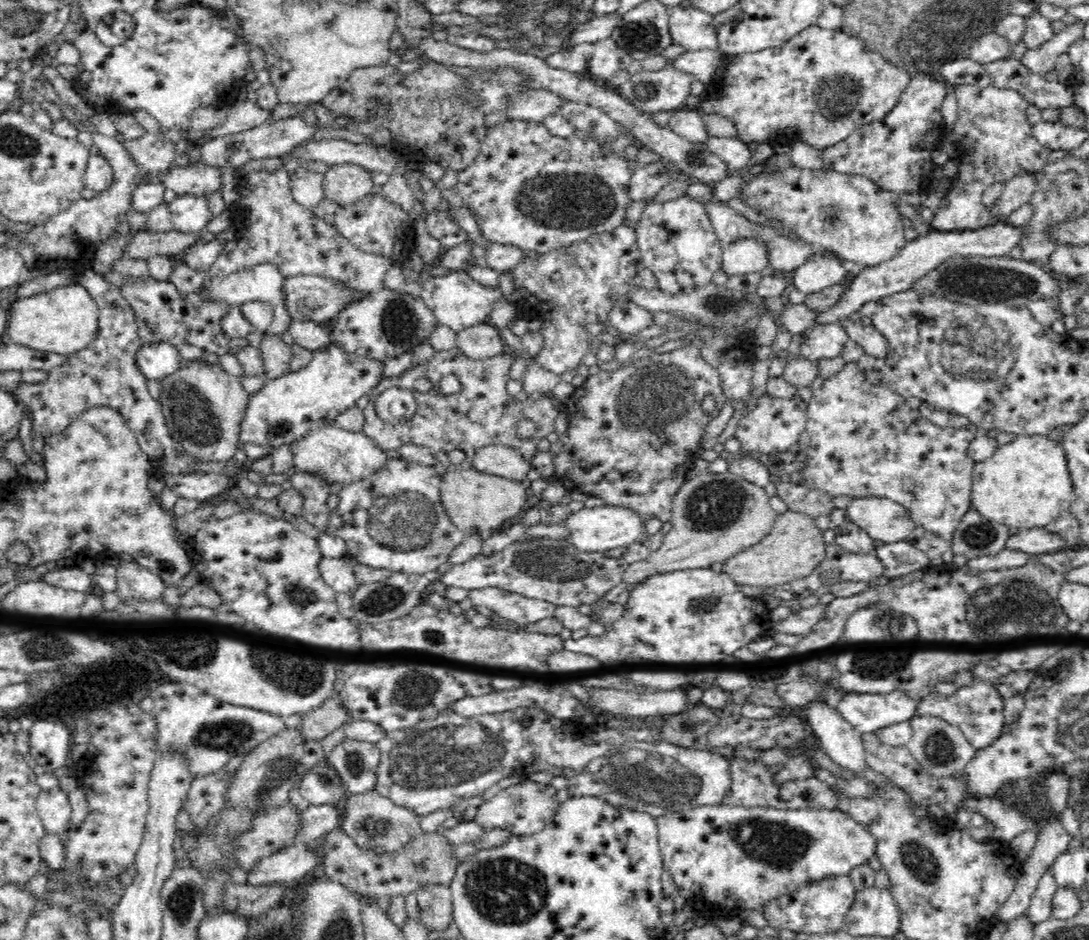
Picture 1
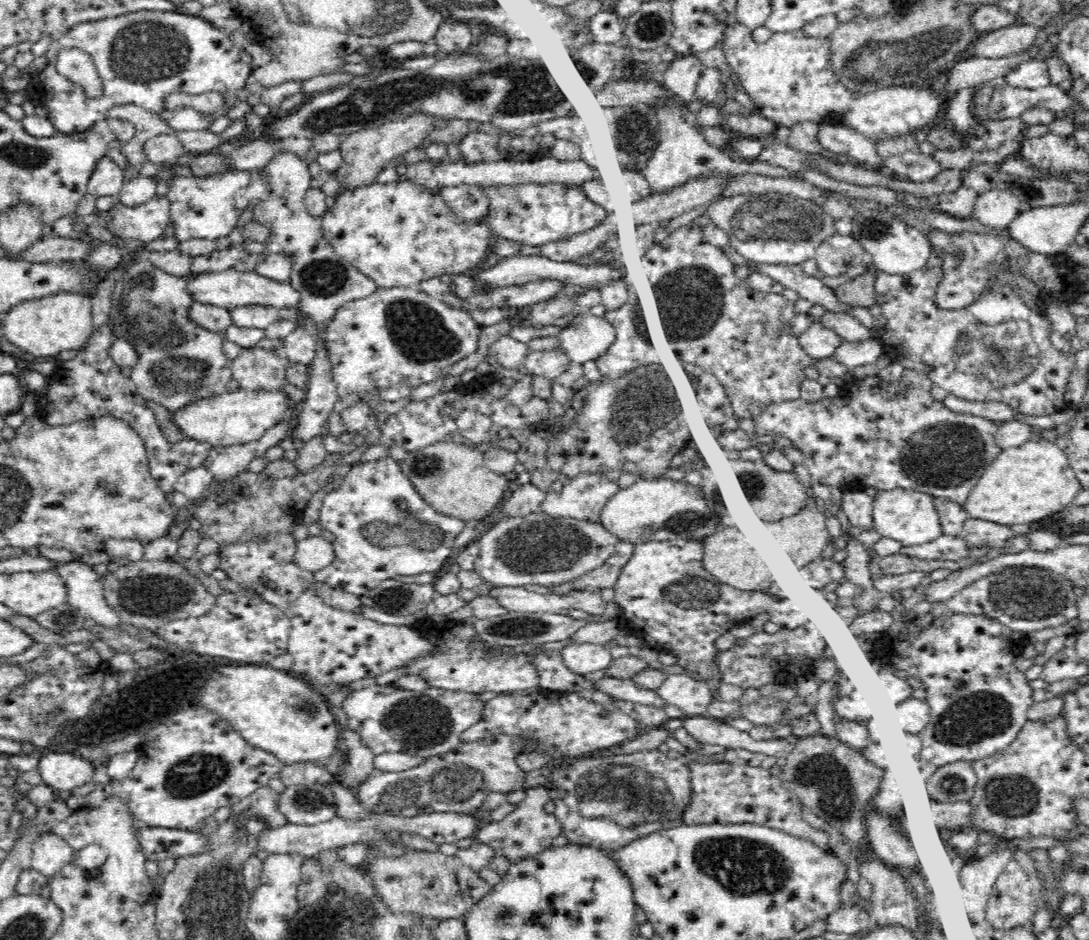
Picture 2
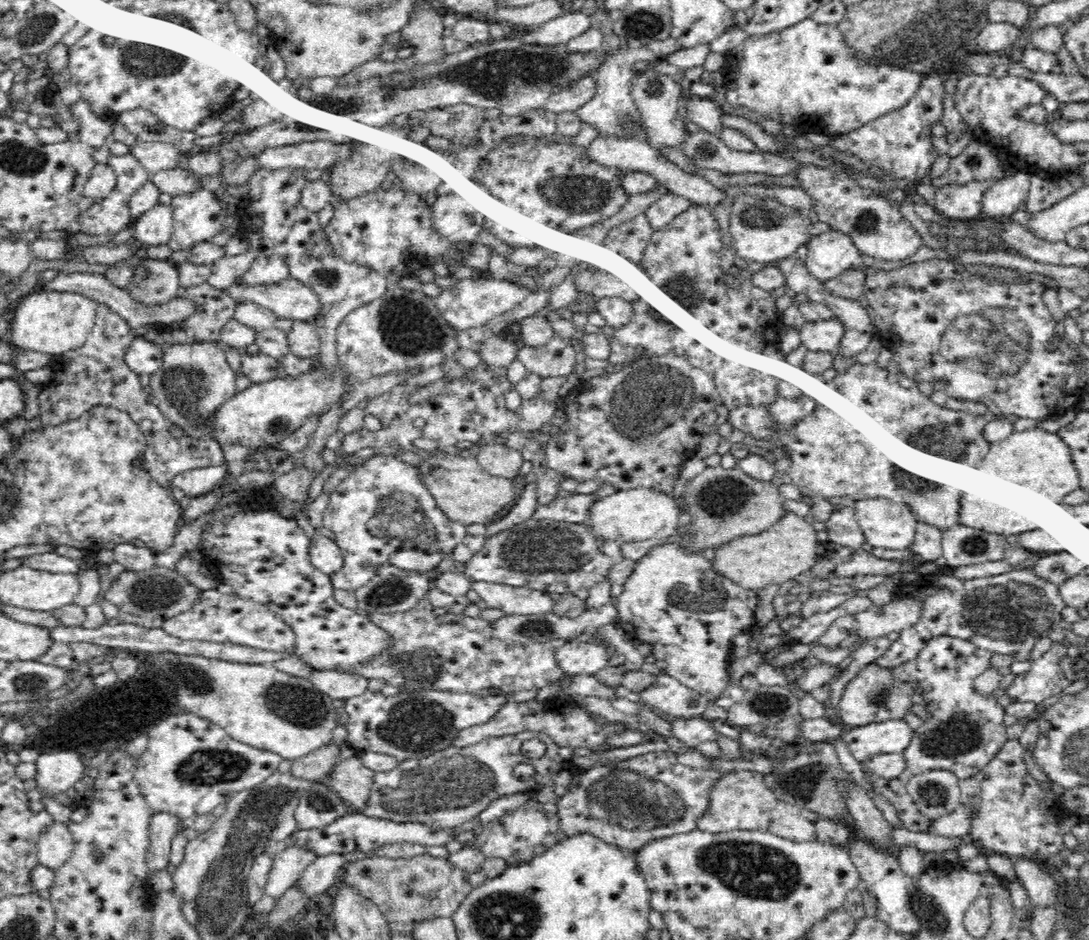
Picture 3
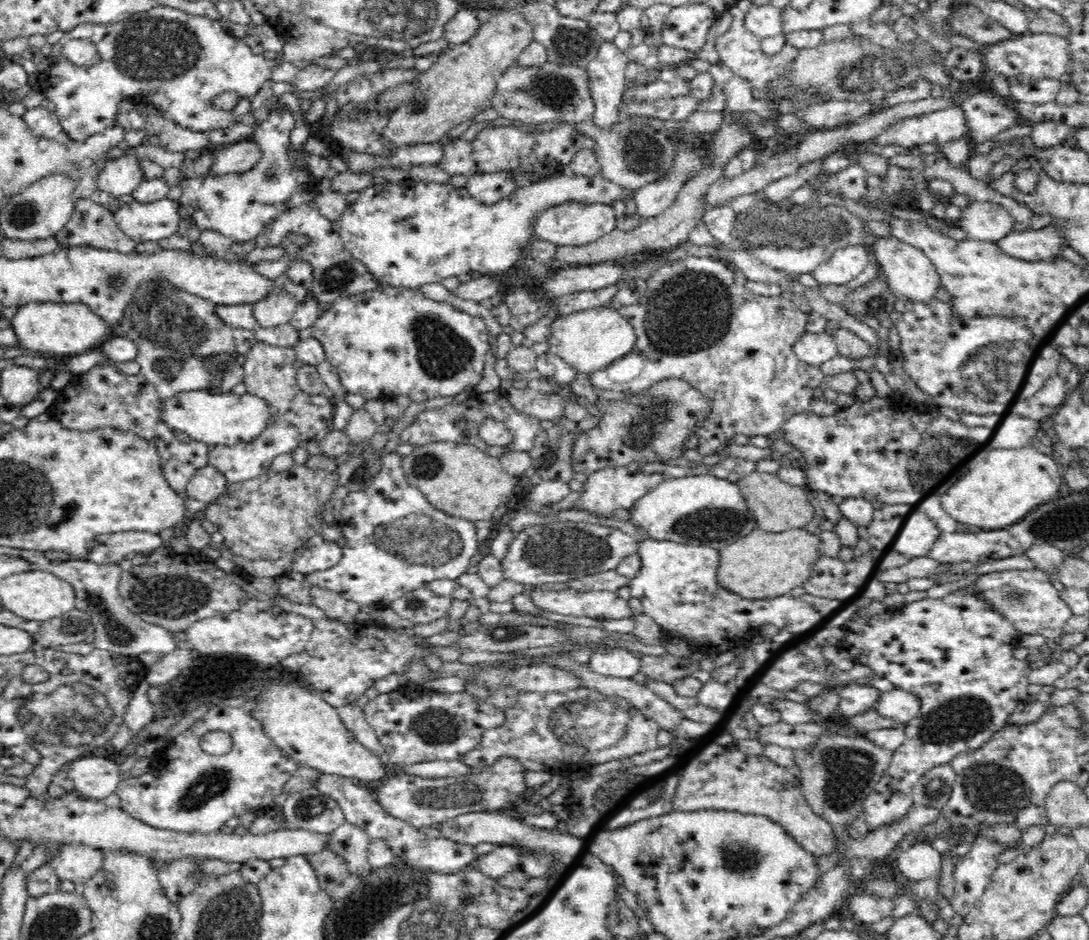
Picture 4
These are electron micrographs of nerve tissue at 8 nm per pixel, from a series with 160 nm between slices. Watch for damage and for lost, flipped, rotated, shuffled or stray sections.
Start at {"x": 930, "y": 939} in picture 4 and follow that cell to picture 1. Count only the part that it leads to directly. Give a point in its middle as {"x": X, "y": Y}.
{"x": 872, "y": 912}

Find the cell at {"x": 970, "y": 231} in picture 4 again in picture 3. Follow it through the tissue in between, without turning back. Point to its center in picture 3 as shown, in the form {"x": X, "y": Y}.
{"x": 1003, "y": 200}

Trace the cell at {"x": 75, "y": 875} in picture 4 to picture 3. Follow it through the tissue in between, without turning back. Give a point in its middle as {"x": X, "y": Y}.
{"x": 54, "y": 846}

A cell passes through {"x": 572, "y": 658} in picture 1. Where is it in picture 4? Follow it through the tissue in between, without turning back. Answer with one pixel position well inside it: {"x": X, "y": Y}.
{"x": 617, "y": 663}

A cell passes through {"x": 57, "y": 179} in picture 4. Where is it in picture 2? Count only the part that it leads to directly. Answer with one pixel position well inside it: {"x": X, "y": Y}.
{"x": 18, "y": 229}

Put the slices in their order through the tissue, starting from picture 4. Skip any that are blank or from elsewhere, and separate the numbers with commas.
4, 2, 3, 1

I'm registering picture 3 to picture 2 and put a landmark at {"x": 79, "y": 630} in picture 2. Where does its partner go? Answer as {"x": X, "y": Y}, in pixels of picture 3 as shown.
{"x": 85, "y": 632}

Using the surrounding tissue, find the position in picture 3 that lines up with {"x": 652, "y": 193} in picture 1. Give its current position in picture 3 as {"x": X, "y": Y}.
{"x": 656, "y": 181}

